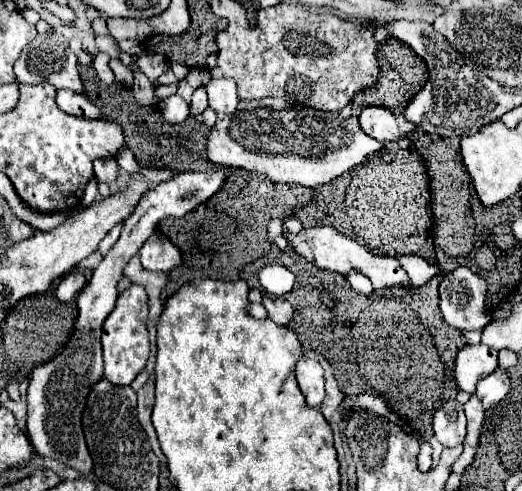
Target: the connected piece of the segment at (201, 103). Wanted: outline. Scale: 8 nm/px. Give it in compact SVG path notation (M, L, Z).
M198 87L198 89L194 91L190 107L192 107L192 117L194 117L196 113L202 113L202 111L208 107L208 99L206 99L206 89L204 89L204 87Z

